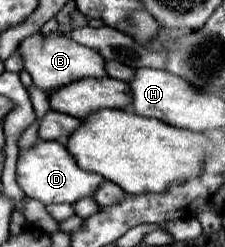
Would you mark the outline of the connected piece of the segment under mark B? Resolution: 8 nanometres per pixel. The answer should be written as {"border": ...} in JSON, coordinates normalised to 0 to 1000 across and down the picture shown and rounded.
{"border":[[[138,142],[120,150],[84,198],[76,198],[111,247],[111,279],[138,296],[147,336],[164,360],[182,360],[200,385],[227,385],[236,368],[378,320],[378,312],[413,312],[413,320],[458,320],[476,312],[467,296],[467,239],[422,215],[413,198],[387,198],[333,166],[316,166],[289,142],[253,142],[253,150],[182,150],[182,142]]]}

